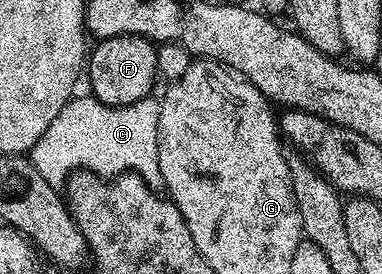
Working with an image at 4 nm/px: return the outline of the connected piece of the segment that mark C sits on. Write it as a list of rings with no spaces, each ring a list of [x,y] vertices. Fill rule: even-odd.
[[[74,96],[58,112],[54,124],[46,128],[42,140],[34,144],[30,161],[48,186],[60,188],[78,170],[98,174],[107,180],[129,172],[138,174],[149,186],[161,185],[158,168],[158,116],[155,97],[125,106],[107,106],[91,96]]]

